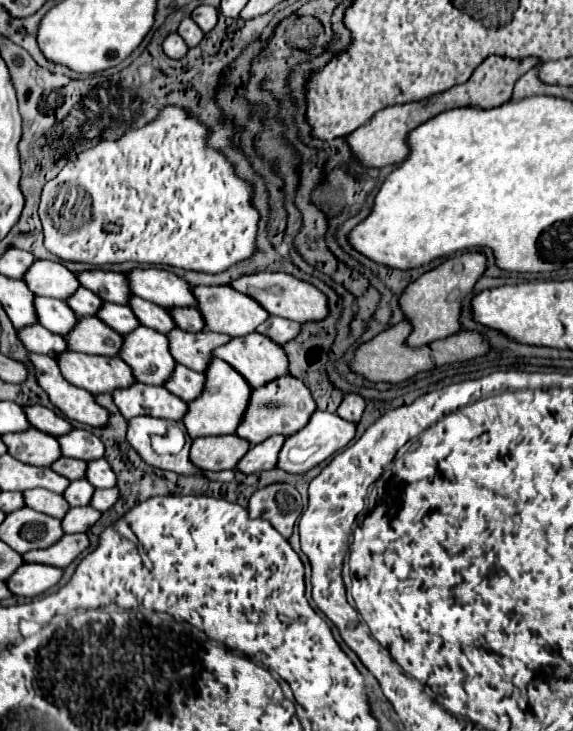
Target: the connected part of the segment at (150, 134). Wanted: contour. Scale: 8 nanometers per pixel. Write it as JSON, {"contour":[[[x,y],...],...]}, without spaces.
{"contour":[[[166,107],[166,109],[162,109],[162,115],[156,121],[152,121],[152,125],[148,125],[144,129],[136,129],[136,133],[126,133],[120,141],[102,141],[94,149],[88,149],[86,153],[82,153],[76,161],[70,161],[66,165],[66,169],[62,169],[52,181],[48,181],[44,185],[38,213],[40,213],[42,227],[44,227],[44,247],[62,259],[90,263],[90,265],[134,261],[134,263],[148,263],[148,265],[164,263],[164,265],[182,267],[182,269],[190,269],[190,271],[204,271],[204,273],[220,273],[220,271],[226,271],[228,267],[248,259],[256,249],[254,237],[256,237],[258,213],[250,207],[248,183],[240,181],[234,175],[232,165],[224,159],[222,153],[218,153],[214,149],[206,149],[204,127],[192,115],[184,113],[184,109],[178,109],[178,107]]]}

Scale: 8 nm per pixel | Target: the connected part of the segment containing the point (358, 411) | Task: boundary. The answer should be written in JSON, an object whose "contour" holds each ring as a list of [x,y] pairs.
{"contour":[[[346,395],[346,399],[342,401],[342,405],[338,407],[338,415],[344,419],[344,421],[360,421],[362,413],[364,413],[364,407],[366,407],[366,401],[360,397],[360,395]]]}

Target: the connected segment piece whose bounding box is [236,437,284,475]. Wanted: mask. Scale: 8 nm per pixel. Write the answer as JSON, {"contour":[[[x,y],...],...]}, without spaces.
{"contour":[[[270,437],[270,439],[262,441],[260,445],[250,447],[248,453],[238,461],[236,471],[250,475],[250,473],[274,469],[282,443],[284,443],[284,437]]]}

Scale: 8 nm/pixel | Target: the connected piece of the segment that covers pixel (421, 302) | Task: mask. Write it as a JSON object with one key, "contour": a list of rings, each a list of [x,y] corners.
{"contour":[[[464,253],[446,259],[432,271],[420,275],[416,281],[412,281],[400,295],[398,303],[406,317],[406,321],[412,325],[412,333],[408,335],[406,345],[410,347],[422,347],[436,339],[444,339],[448,335],[454,335],[460,327],[458,323],[458,311],[460,311],[460,299],[466,297],[480,275],[484,273],[486,259],[482,253]]]}

